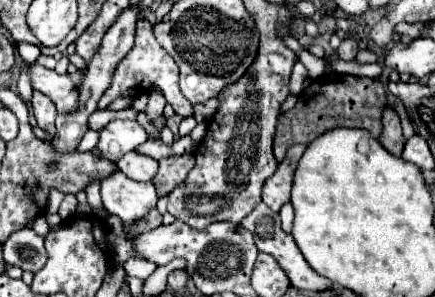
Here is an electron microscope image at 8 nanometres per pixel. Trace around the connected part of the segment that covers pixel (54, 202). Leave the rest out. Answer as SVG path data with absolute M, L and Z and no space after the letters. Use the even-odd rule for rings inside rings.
M52 189L50 191L50 196L49 196L47 207L46 207L46 212L47 213L57 213L61 205L61 202L64 199L64 196L65 196L64 193L56 189Z

